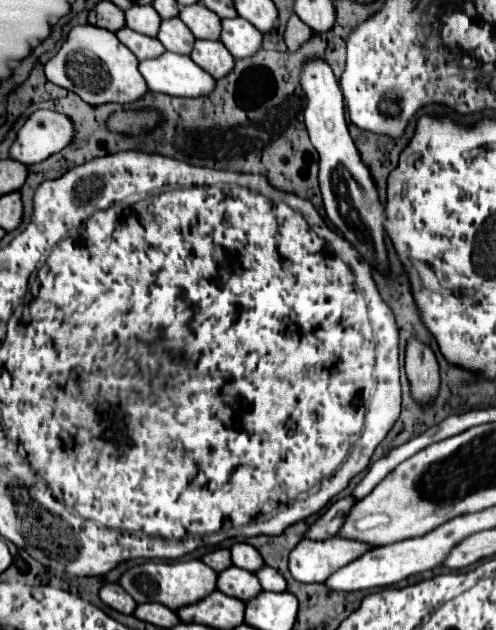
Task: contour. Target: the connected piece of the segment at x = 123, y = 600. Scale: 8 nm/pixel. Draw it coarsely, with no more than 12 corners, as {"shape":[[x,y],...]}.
{"shape":[[104,584],[98,596],[106,606],[132,614],[136,602],[120,584]]}

